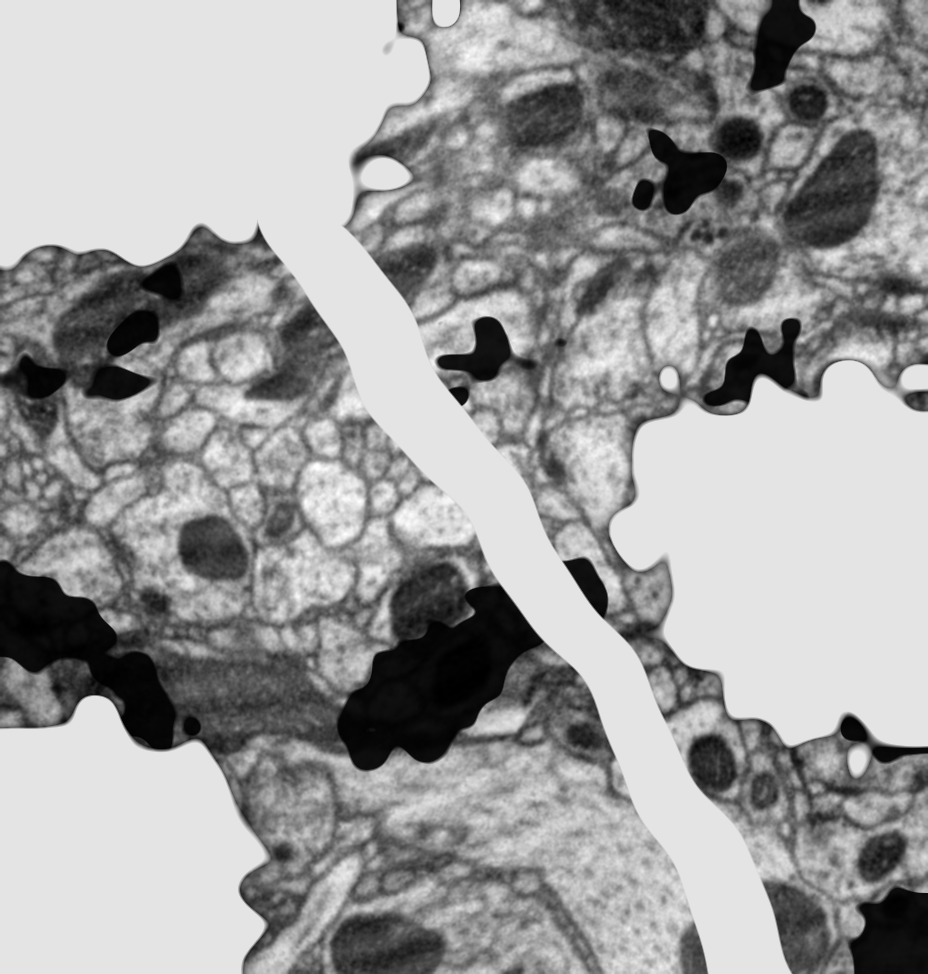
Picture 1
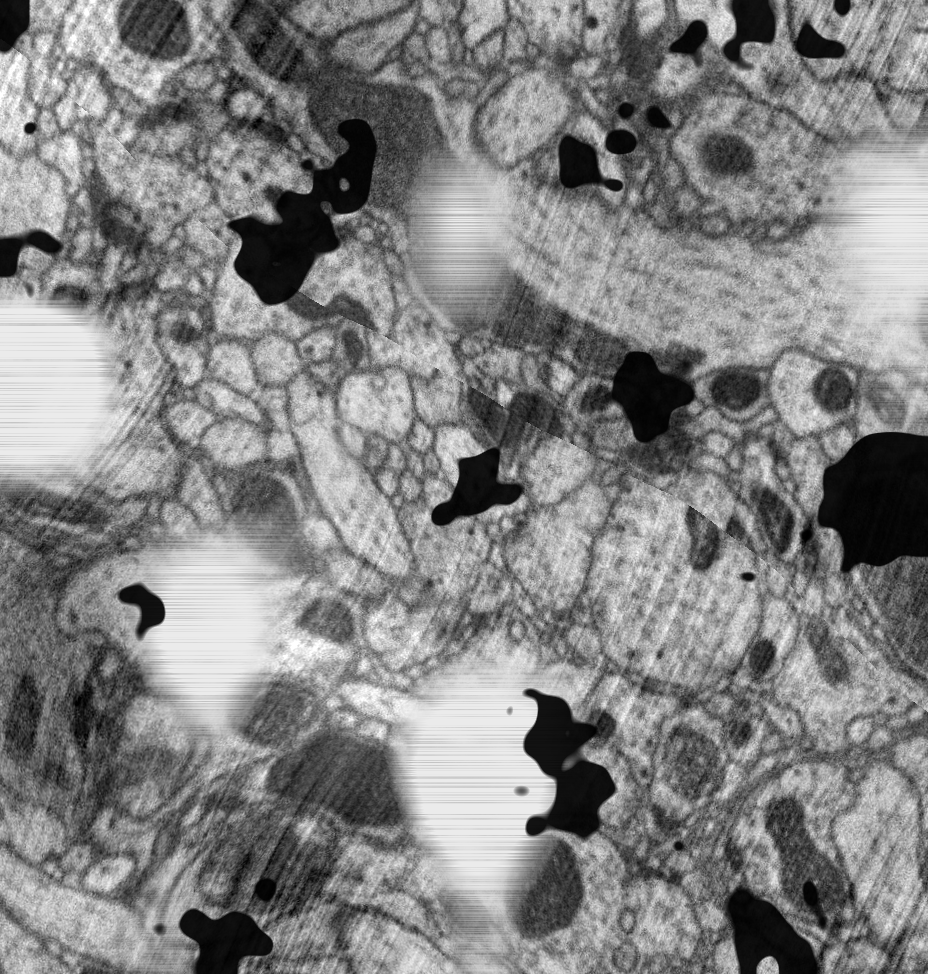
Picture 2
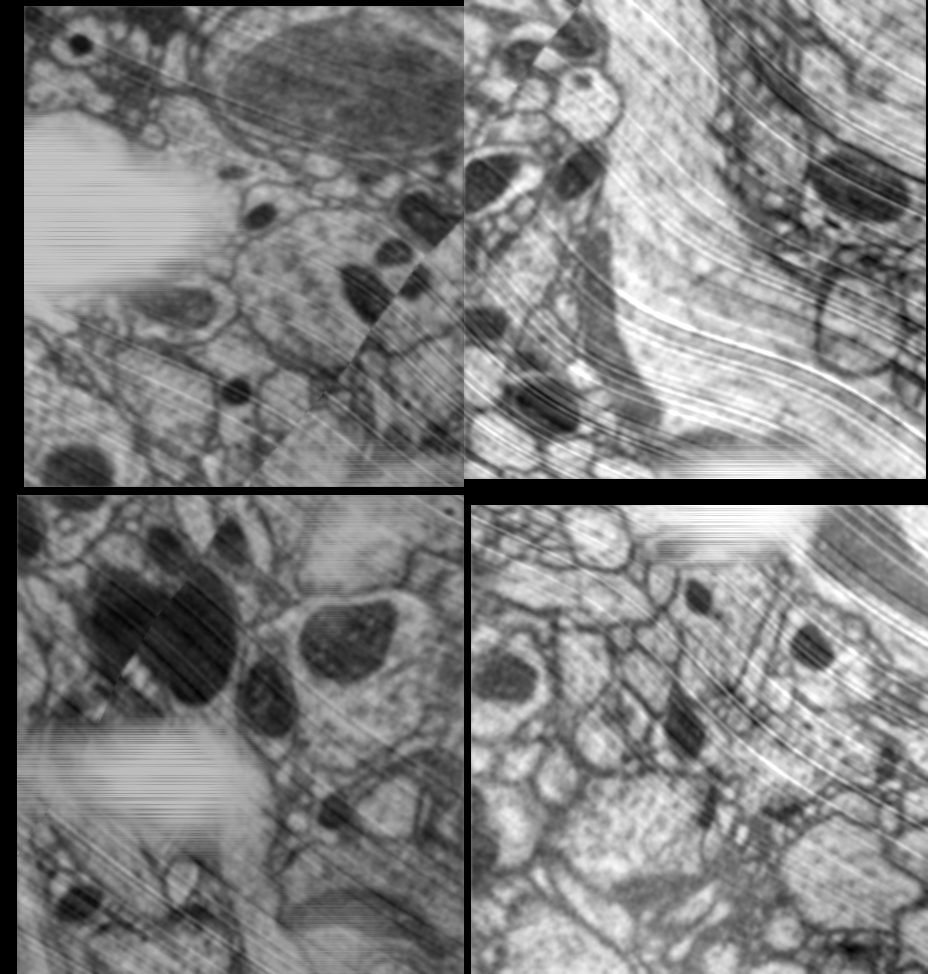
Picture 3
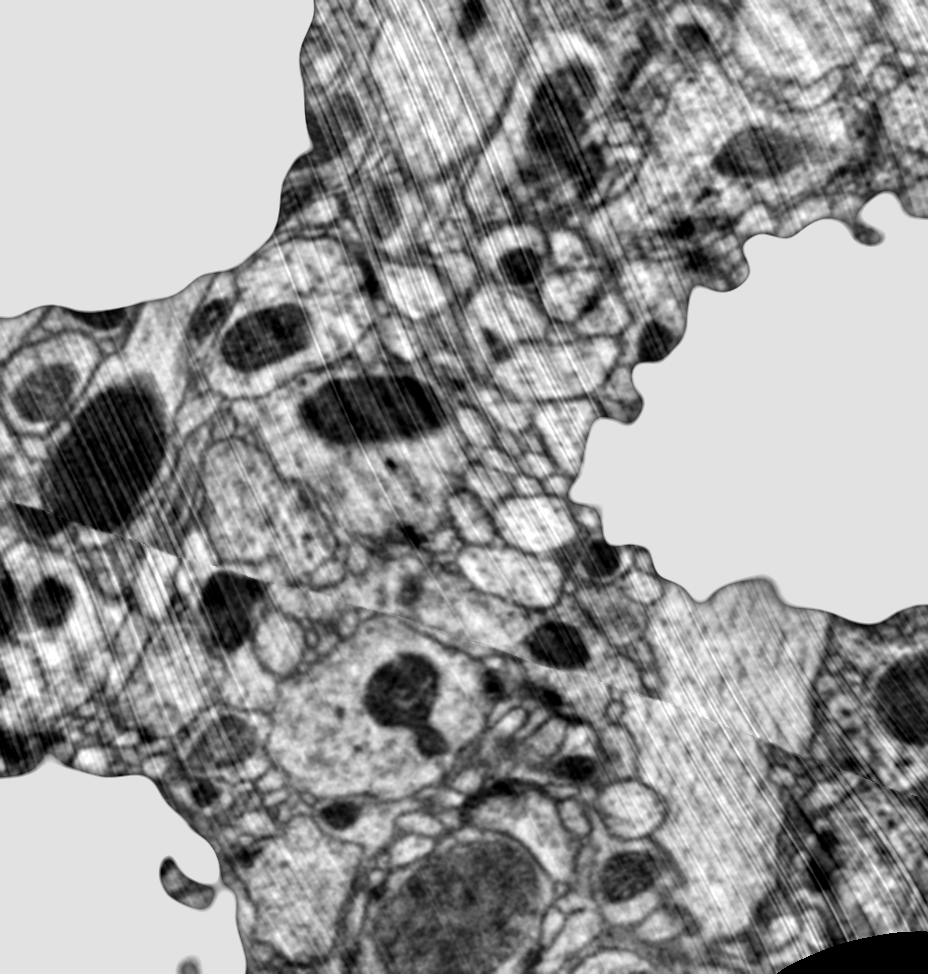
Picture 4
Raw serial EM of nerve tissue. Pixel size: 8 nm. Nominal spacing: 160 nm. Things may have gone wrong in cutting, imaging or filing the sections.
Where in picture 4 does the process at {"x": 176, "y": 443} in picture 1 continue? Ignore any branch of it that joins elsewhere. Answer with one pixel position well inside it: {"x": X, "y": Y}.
{"x": 567, "y": 293}

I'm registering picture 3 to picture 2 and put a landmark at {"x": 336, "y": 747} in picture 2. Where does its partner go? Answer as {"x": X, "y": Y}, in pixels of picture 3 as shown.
{"x": 216, "y": 645}

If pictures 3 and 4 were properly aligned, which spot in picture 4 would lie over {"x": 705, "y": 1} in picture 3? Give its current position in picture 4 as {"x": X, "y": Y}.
{"x": 779, "y": 880}

